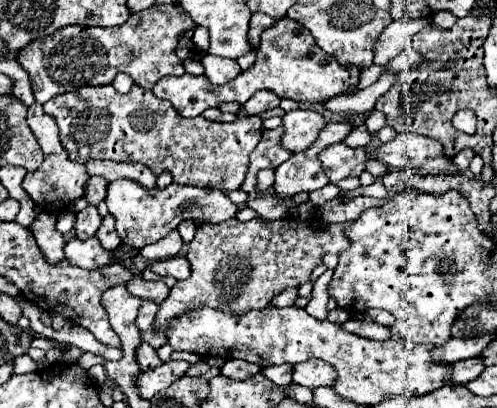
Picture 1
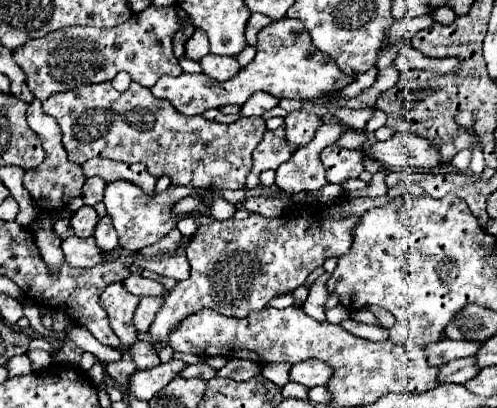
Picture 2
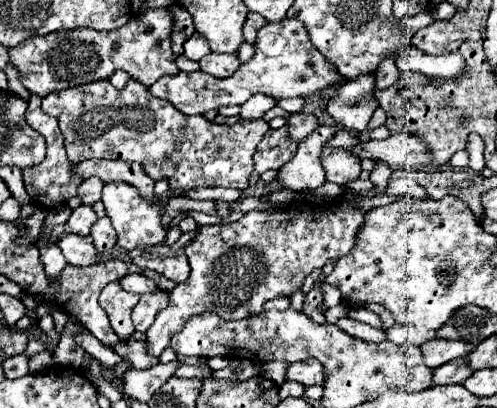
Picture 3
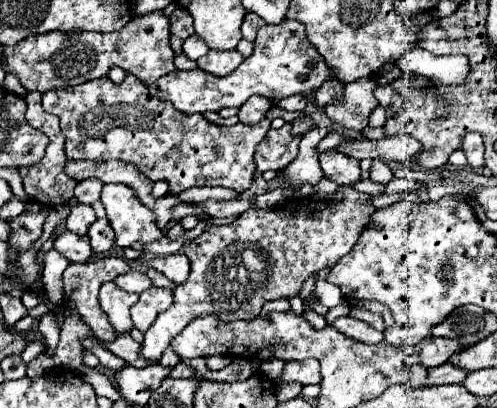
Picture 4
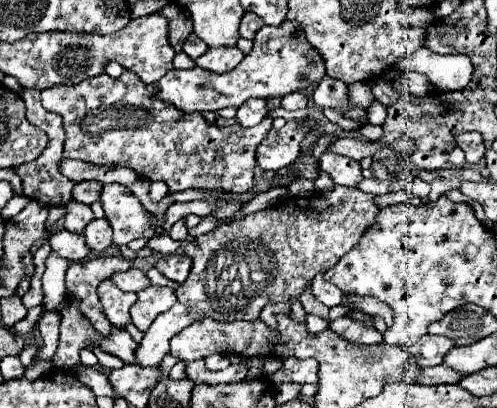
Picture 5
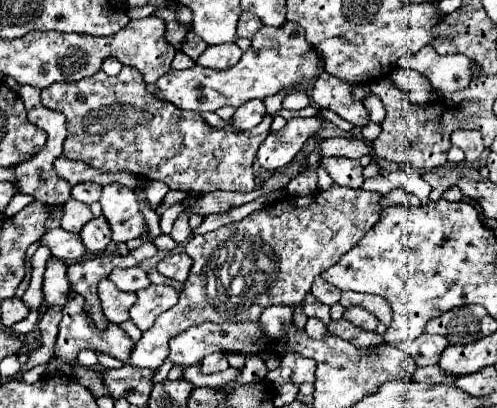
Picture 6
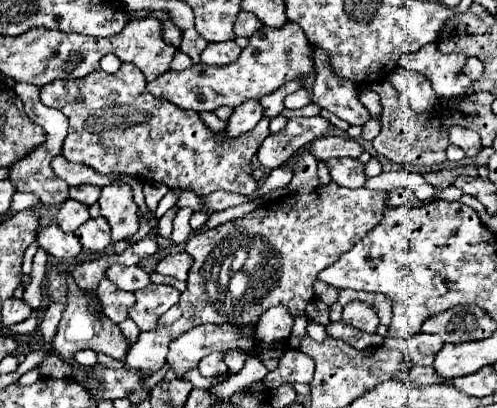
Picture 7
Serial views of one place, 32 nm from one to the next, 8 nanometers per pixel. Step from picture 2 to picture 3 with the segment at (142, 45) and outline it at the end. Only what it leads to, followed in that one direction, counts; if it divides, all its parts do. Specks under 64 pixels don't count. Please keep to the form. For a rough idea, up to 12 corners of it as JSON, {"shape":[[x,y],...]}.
{"shape":[[166,8],[112,32],[82,28],[8,48],[38,96],[180,72]]}

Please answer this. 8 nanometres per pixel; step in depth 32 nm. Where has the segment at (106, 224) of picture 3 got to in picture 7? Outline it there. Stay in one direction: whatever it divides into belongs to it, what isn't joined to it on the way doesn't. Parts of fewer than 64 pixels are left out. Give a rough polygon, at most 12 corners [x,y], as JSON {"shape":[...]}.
{"shape":[[102,216],[90,218],[74,234],[86,250],[100,252],[112,242]]}

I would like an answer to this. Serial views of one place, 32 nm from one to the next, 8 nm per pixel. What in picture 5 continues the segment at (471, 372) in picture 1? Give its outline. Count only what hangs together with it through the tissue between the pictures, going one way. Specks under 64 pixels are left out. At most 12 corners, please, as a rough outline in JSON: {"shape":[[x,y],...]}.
{"shape":[[446,366],[420,370],[420,384],[456,384],[460,372]]}

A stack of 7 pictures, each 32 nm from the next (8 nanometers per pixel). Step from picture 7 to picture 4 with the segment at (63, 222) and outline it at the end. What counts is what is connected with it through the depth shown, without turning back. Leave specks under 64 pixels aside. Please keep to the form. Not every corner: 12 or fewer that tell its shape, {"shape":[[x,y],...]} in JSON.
{"shape":[[70,206],[66,228],[74,234],[86,234],[96,220],[92,206]]}

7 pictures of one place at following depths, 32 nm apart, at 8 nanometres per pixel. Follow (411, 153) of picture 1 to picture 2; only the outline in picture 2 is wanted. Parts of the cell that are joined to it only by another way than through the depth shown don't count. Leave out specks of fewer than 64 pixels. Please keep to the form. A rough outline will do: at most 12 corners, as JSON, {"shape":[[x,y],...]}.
{"shape":[[416,134],[362,148],[388,168],[436,168],[438,154]]}

